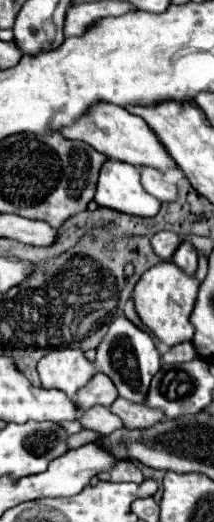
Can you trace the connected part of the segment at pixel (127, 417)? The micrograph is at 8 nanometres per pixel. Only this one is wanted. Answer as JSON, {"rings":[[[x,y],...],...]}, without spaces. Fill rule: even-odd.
{"rings":[[[120,396],[110,406],[110,410],[116,416],[120,416],[120,420],[124,422],[124,428],[128,428],[128,430],[144,430],[144,428],[154,426],[156,422],[160,422],[164,418],[164,414],[160,410],[152,410],[144,404],[128,402],[126,398],[120,398]]]}

